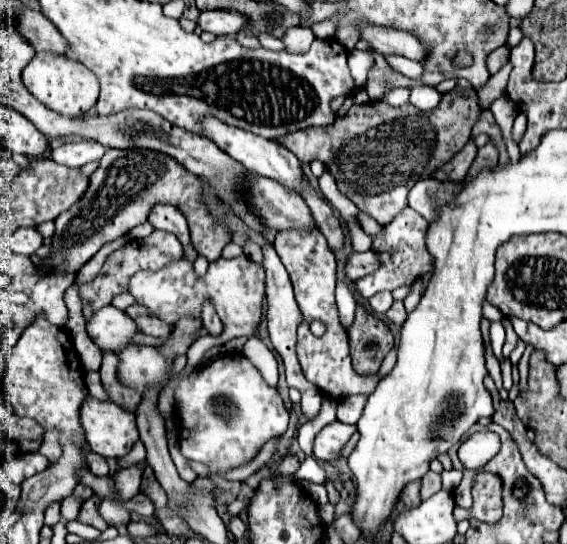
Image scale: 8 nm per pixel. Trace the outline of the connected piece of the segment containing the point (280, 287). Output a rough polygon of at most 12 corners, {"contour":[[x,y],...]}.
{"contour":[[271,244],[265,254],[265,296],[271,344],[283,358],[287,384],[301,392],[309,418],[321,408],[297,358],[303,316],[285,266]]}

